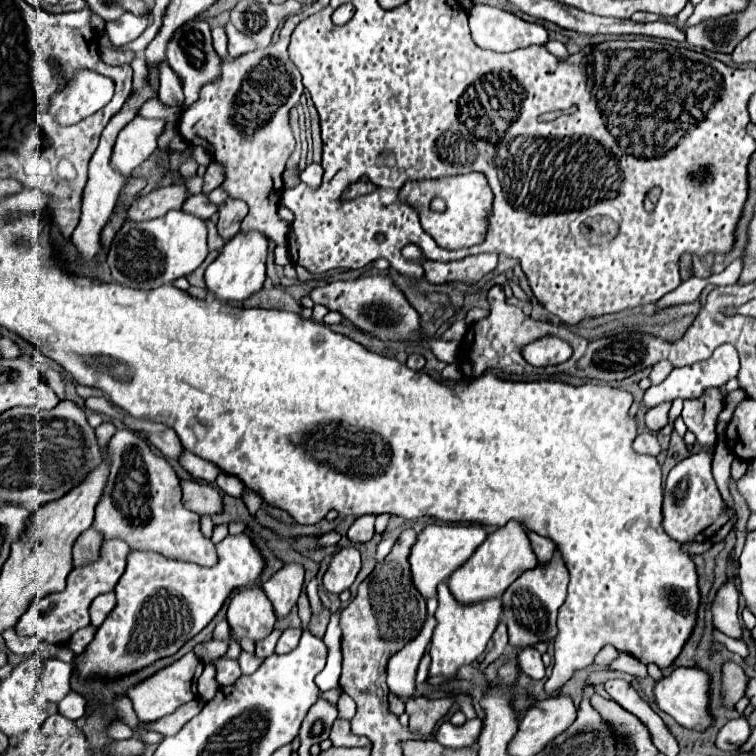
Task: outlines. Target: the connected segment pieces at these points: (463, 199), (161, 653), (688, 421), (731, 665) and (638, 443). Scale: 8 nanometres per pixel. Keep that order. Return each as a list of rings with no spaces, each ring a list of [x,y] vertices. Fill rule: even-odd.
[[[463,174],[453,178],[439,178],[439,180],[423,180],[423,182],[407,182],[401,190],[401,198],[413,204],[421,214],[421,226],[429,232],[429,236],[443,248],[467,248],[471,244],[479,244],[483,232],[487,232],[487,212],[491,212],[491,188],[485,176]],[[439,196],[447,202],[447,210],[437,214],[429,210],[429,202]]]
[[[229,534],[217,546],[217,554],[219,554],[219,564],[215,564],[215,568],[203,568],[193,562],[165,558],[163,554],[157,552],[131,550],[127,556],[127,568],[115,586],[117,606],[111,610],[111,616],[99,626],[93,642],[85,648],[85,652],[75,656],[77,678],[117,680],[133,672],[139,672],[161,658],[173,656],[189,638],[199,634],[213,620],[213,616],[219,612],[219,608],[223,606],[225,598],[231,594],[233,588],[257,584],[257,578],[261,576],[265,562],[247,534],[239,534],[239,536]]]
[[[711,388],[707,390],[699,400],[685,400],[683,408],[683,420],[685,426],[697,436],[697,442],[701,446],[715,446],[717,434],[715,434],[715,420],[721,412],[721,396],[719,390]]]
[[[727,662],[723,666],[723,700],[727,706],[735,706],[745,696],[745,670],[737,662]]]
[[[639,434],[633,442],[633,450],[637,454],[649,454],[649,456],[657,456],[661,452],[661,446],[657,442],[655,434]]]

